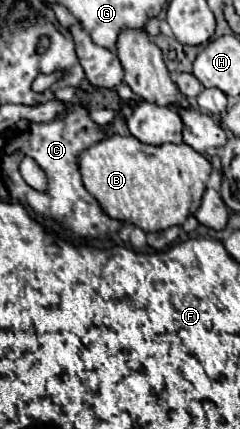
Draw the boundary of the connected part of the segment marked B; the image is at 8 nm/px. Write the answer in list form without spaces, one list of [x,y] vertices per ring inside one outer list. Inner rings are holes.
[[[111,135],[81,151],[79,173],[85,189],[97,199],[105,215],[121,223],[135,225],[145,233],[159,233],[173,225],[183,225],[185,219],[191,215],[193,205],[199,205],[211,173],[211,165],[201,153],[197,153],[185,143],[179,145],[167,143],[161,147],[153,147],[153,145],[143,145],[133,135]]]

